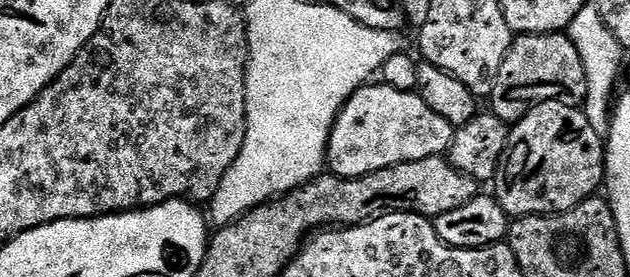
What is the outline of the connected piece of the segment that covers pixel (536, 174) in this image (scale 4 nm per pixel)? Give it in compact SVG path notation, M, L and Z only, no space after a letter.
M560 100L541 102L529 110L521 119L514 121L511 137L507 143L507 154L497 177L499 192L497 199L501 207L507 211L508 217L556 216L559 212L568 212L581 202L592 199L595 192L600 191L605 180L607 154L604 137L589 122L586 111L574 104L566 104Z

